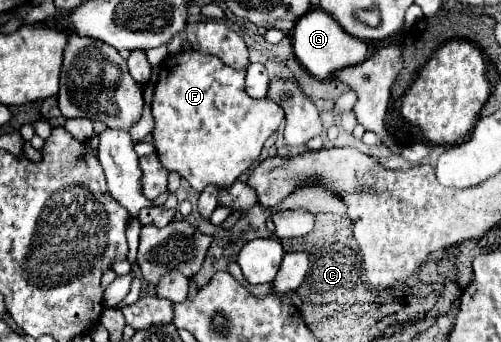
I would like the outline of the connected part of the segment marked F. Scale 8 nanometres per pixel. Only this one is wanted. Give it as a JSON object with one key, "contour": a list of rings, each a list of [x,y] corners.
{"contour":[[[191,48],[169,54],[161,62],[151,108],[155,120],[151,136],[161,164],[185,178],[197,192],[209,184],[235,182],[259,158],[265,140],[283,120],[277,102],[247,96],[245,70],[229,70],[219,58]]]}

